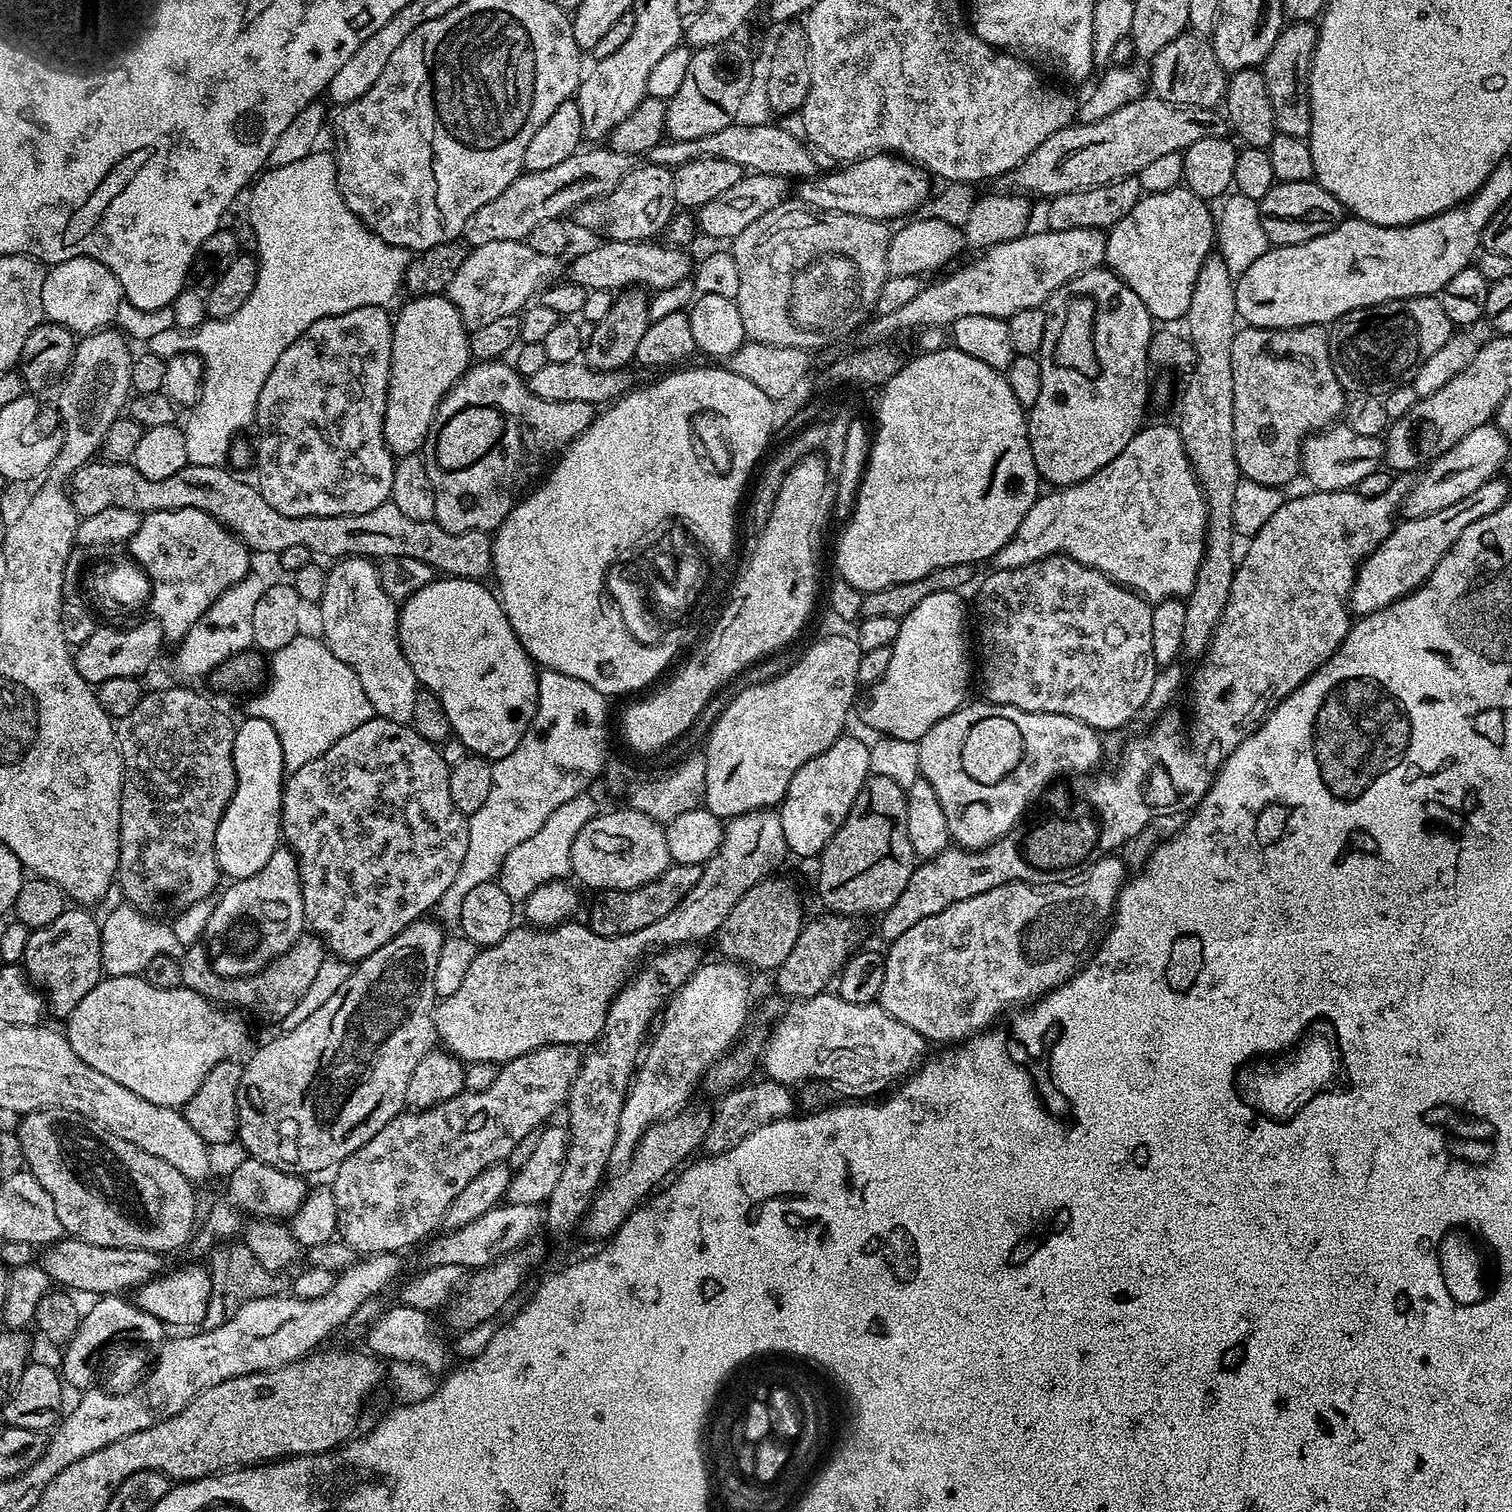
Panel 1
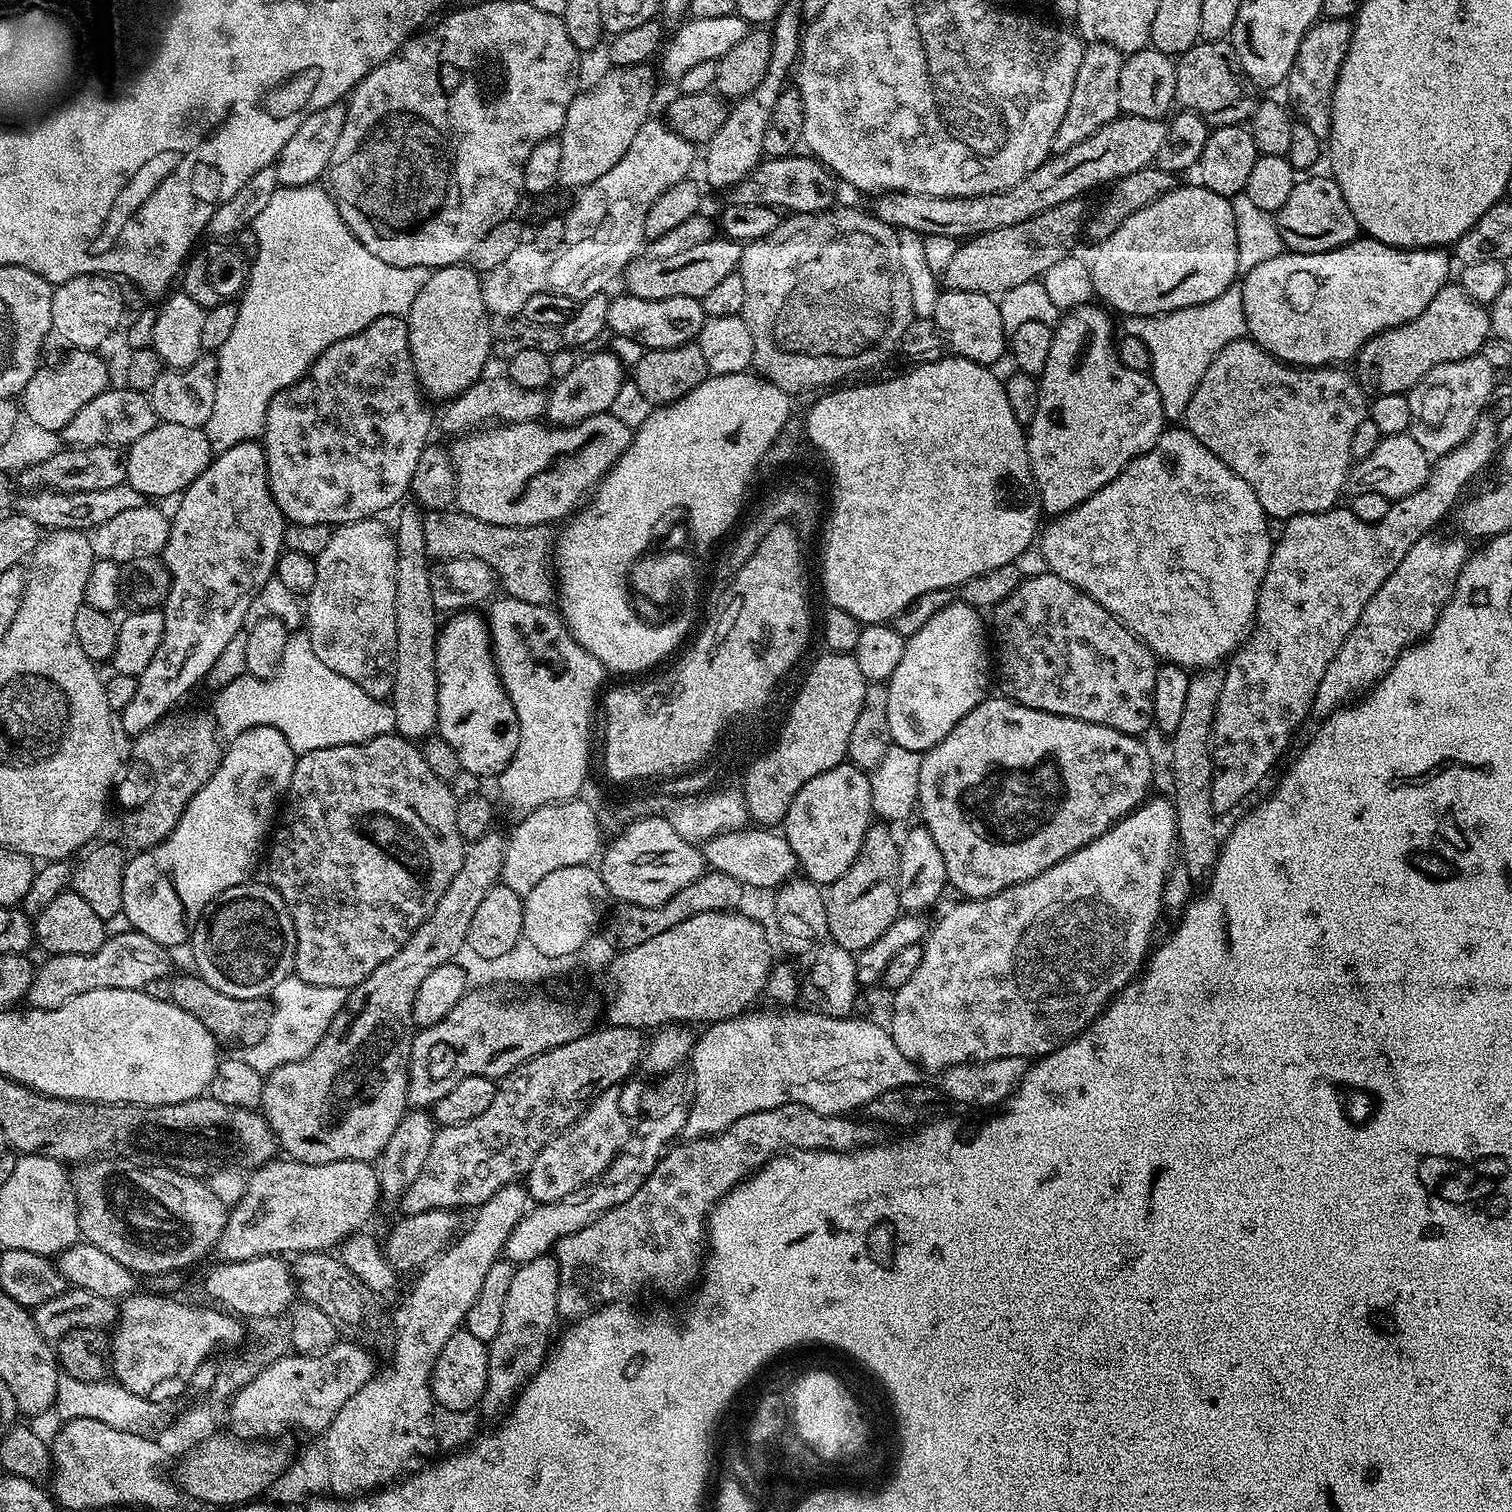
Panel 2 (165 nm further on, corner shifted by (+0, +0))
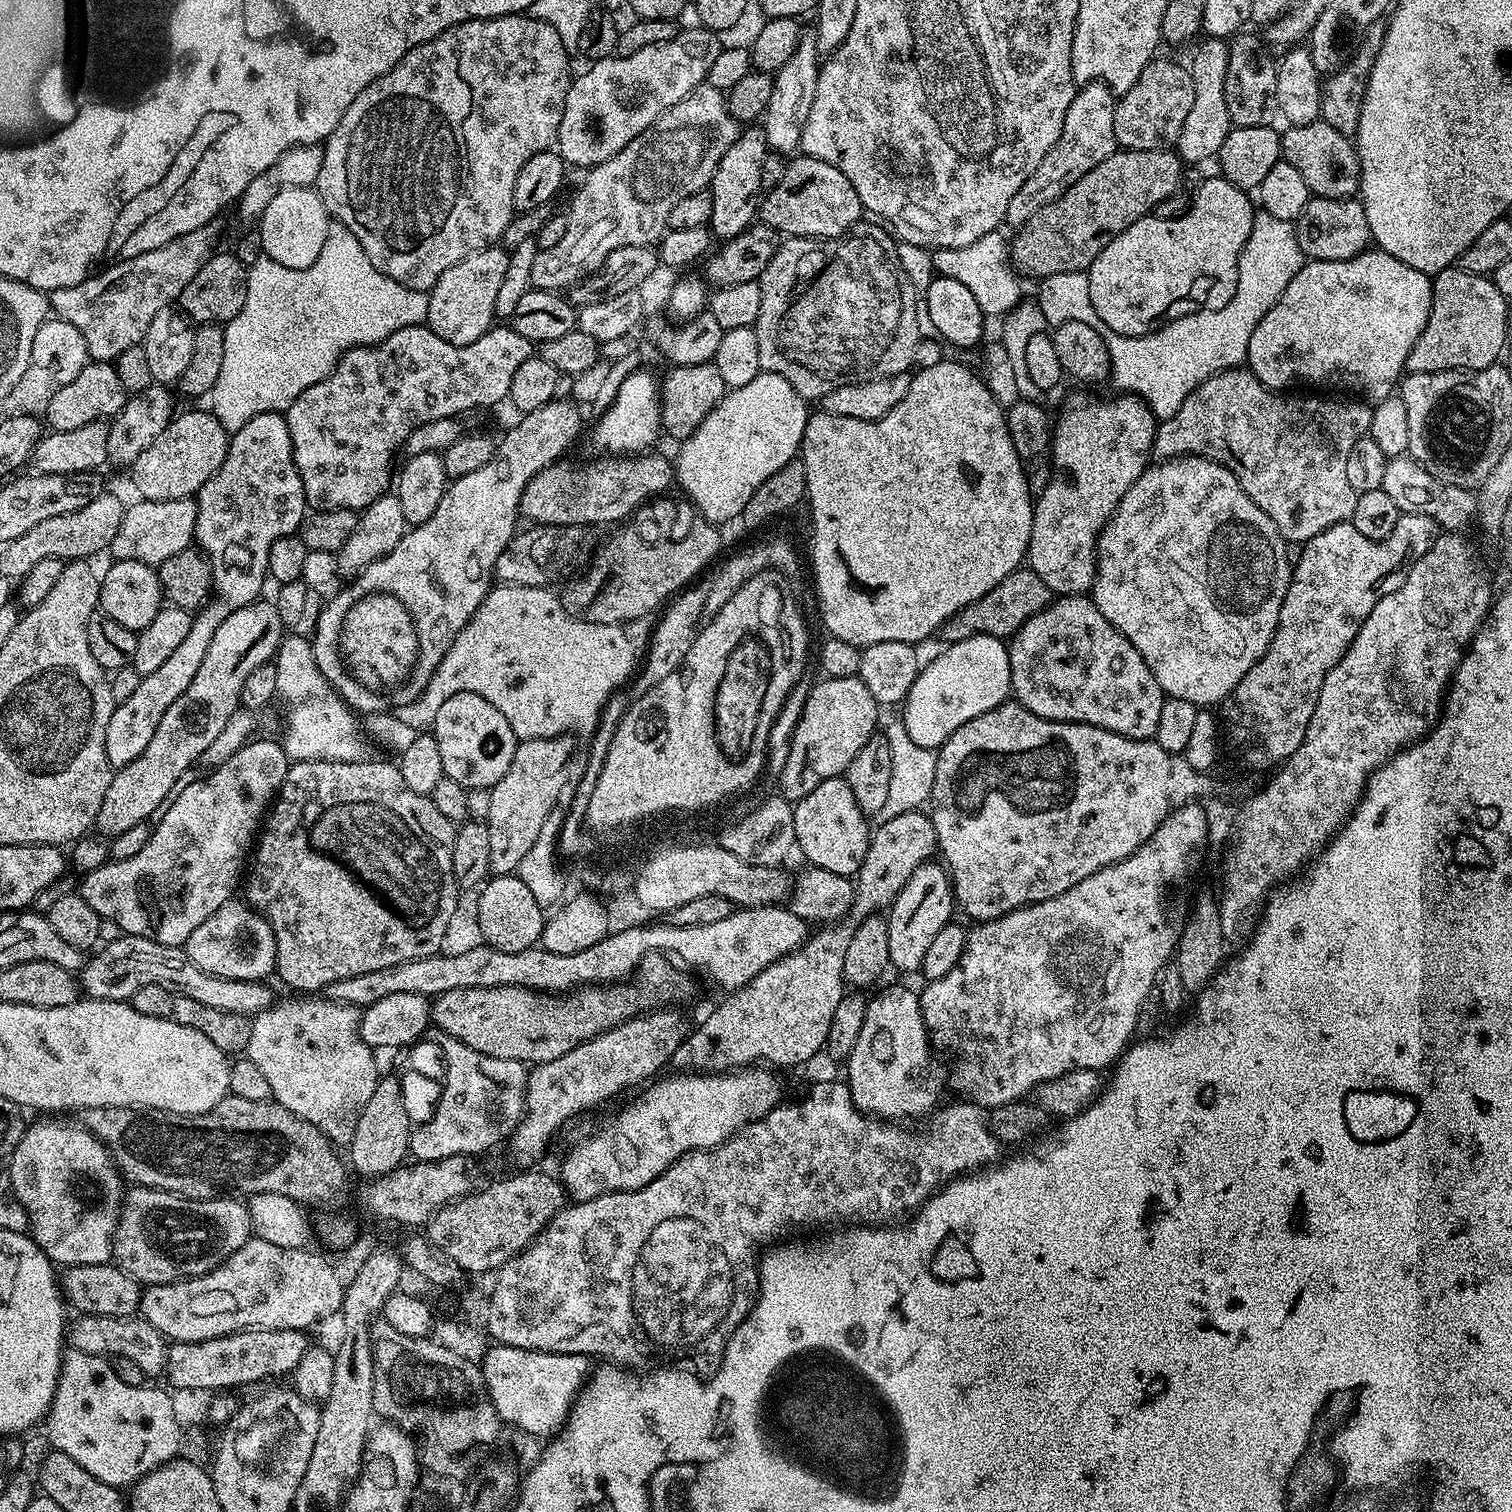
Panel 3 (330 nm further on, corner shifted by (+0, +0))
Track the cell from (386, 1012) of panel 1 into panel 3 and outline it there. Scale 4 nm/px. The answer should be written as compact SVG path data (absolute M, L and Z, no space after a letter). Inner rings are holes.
M571 735L551 736L537 740L521 740L514 750L514 758L510 762L510 770L502 774L502 778L490 789L490 814L487 826L490 830L490 866L492 876L511 876L519 869L522 858L534 846L538 834L542 830L542 822L550 813L557 811L560 795L564 792L564 783L568 780L568 763L572 760Z

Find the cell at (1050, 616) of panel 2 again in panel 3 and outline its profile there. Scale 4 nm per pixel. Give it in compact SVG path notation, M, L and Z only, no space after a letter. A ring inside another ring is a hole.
M1087 595L1082 596L1056 596L1051 604L1047 604L1034 618L1030 618L1025 624L1010 637L1008 644L1008 657L1010 658L1010 678L1012 679L1012 696L1015 703L1020 704L1026 710L1038 714L1047 720L1062 720L1065 724L1089 724L1098 726L1102 730L1110 730L1114 734L1122 734L1131 740L1153 739L1158 730L1158 714L1162 712L1162 706L1166 699L1163 690L1158 686L1154 674L1146 666L1142 654L1134 650L1132 643L1106 618L1102 618L1102 610Z

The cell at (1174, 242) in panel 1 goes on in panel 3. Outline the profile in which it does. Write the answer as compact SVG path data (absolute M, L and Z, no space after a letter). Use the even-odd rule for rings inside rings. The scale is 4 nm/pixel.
M1215 179L1206 181L1197 190L1183 216L1173 220L1163 220L1155 214L1143 216L1122 230L1122 234L1094 258L1087 276L1090 300L1101 324L1110 326L1110 330L1118 334L1145 336L1170 320L1191 312L1213 312L1234 298L1238 286L1238 258L1246 246L1246 238L1250 238L1256 212L1253 197L1251 200L1245 189L1234 186L1229 180Z

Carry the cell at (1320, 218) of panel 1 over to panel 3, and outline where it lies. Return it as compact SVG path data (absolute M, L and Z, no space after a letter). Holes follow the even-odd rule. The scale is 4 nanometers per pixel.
M1312 196L1302 210L1300 217L1294 222L1298 246L1302 246L1308 260L1349 260L1360 252L1365 251L1370 244L1370 226L1366 222L1366 210L1359 199L1326 198L1325 196Z

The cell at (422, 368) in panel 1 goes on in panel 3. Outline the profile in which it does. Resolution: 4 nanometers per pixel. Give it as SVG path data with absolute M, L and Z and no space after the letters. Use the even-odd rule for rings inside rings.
M500 246L483 248L450 266L450 270L446 270L428 292L427 328L454 346L478 342L497 319L496 299L507 269L508 252Z

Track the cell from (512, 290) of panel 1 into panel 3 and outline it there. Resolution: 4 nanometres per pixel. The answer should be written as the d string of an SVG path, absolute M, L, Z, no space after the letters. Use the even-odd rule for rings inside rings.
M705 82L700 87L695 88L689 96L682 98L682 102L678 102L670 110L666 110L666 114L662 114L649 128L642 130L642 134L638 134L638 138L634 138L623 150L618 154L614 154L614 158L610 158L606 162L596 165L595 168L587 169L588 196L574 197L572 205L566 209L569 222L566 234L562 237L562 242L558 242L558 246L539 249L537 257L534 258L532 288L540 288L543 292L560 292L561 290L571 289L572 285L580 283L581 280L587 280L589 276L592 276L599 270L606 262L606 258L610 254L614 254L614 250L622 250L622 246L655 245L668 228L670 210L674 210L674 206L678 206L678 202L682 202L682 198L686 198L695 192L705 191L711 185L712 179L714 178L714 170L718 168L718 162L722 160L722 154L726 154L726 150L730 150L730 146L739 138L741 131L741 125L738 123L736 117L728 110L725 93L721 89L712 88Z

